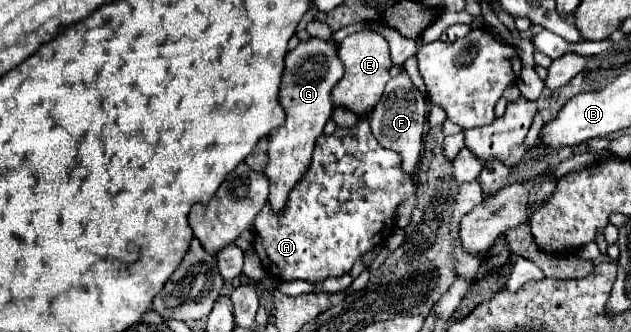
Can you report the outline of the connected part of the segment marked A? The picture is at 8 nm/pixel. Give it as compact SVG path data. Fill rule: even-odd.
M372 113L358 115L354 127L336 127L332 135L320 137L316 141L312 163L300 183L290 191L286 207L276 213L270 203L266 203L256 215L254 249L270 275L280 277L282 281L302 279L308 283L320 283L326 277L340 277L352 269L356 259L392 235L398 205L414 195L418 185L412 175L402 171L402 157L396 151L380 147L378 139L374 139L374 133L370 131L370 115Z

